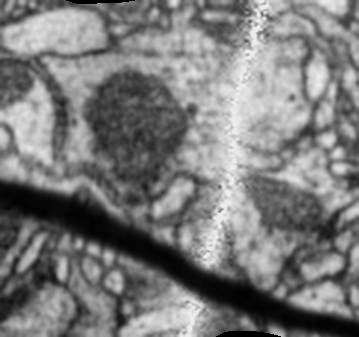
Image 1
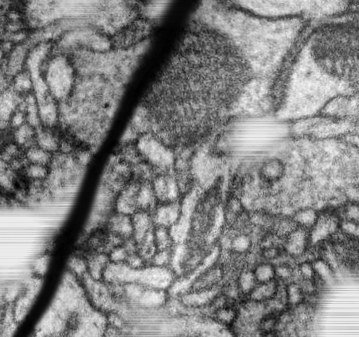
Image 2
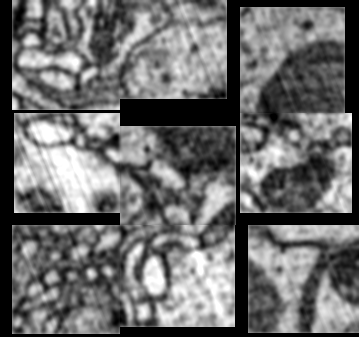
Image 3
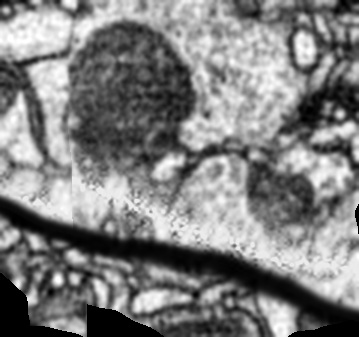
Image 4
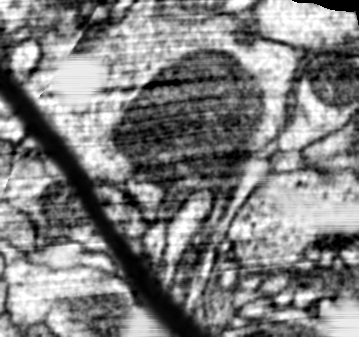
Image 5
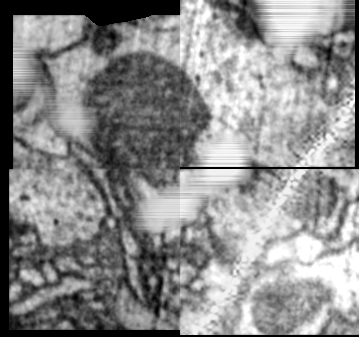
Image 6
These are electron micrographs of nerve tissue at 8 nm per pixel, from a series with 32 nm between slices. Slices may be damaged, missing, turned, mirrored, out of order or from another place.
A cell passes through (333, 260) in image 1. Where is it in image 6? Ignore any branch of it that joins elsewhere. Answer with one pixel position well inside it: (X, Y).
(306, 247)

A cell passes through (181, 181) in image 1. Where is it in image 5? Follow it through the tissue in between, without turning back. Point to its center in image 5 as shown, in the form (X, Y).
(145, 194)

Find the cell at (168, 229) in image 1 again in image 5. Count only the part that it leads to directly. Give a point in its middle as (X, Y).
(153, 241)

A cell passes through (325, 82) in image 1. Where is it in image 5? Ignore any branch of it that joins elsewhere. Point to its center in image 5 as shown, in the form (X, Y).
(23, 58)

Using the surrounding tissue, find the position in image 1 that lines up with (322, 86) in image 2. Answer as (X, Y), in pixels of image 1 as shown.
(20, 115)

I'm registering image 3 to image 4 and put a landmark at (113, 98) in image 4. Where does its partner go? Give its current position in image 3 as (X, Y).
(332, 107)

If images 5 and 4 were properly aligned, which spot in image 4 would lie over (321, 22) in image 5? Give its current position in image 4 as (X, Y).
(1, 39)

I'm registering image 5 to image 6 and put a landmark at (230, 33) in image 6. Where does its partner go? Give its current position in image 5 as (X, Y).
(96, 48)

